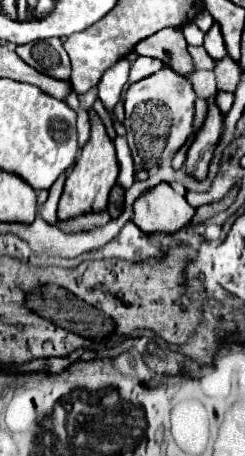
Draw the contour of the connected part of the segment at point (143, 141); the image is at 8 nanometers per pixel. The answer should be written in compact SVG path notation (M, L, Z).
M160 69L128 87L124 97L124 127L136 167L148 169L158 165L188 141L194 123L194 101L196 93L190 81L172 69Z

